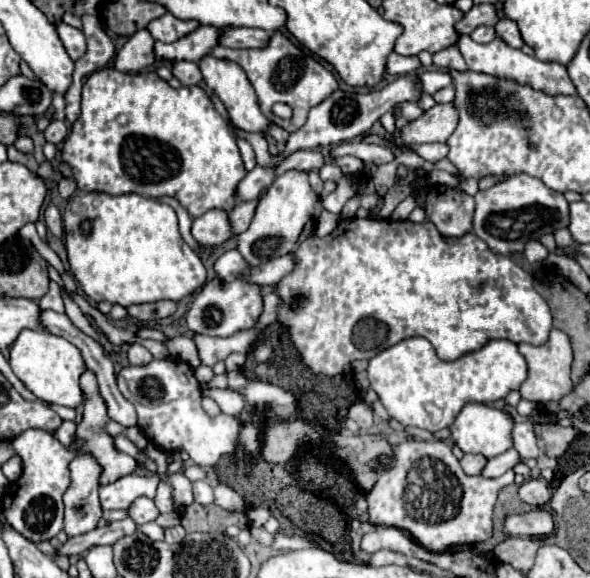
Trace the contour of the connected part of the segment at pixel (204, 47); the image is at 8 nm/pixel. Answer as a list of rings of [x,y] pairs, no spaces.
[[[200,26],[200,28],[194,30],[192,34],[176,40],[176,42],[172,42],[172,44],[156,42],[154,50],[156,50],[156,56],[160,56],[160,58],[200,62],[206,54],[212,52],[214,44],[218,44],[218,36],[222,36],[220,28]]]

